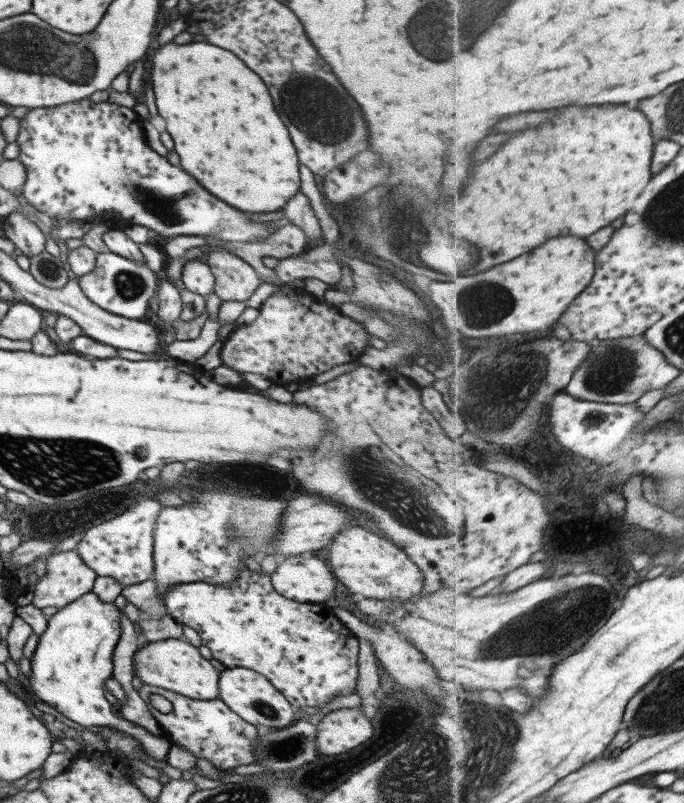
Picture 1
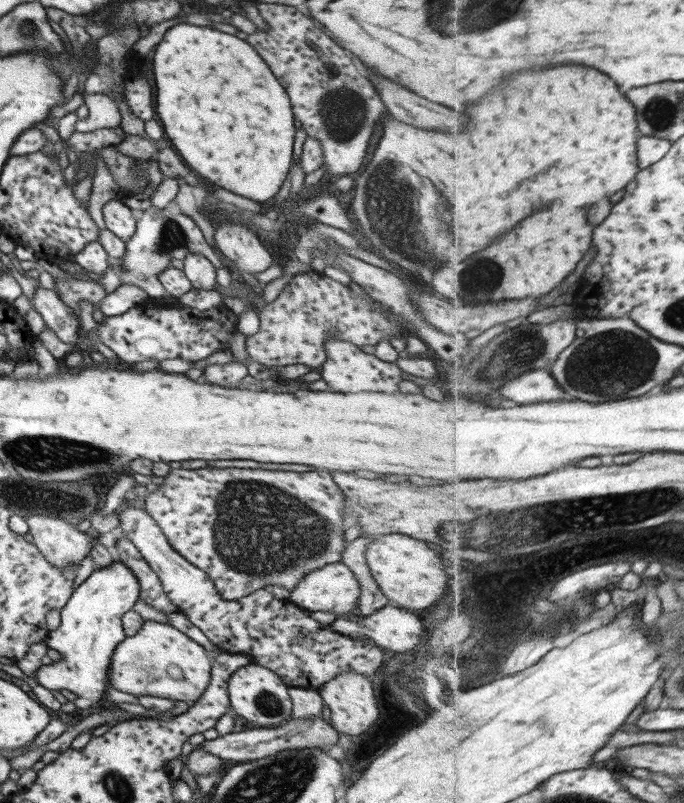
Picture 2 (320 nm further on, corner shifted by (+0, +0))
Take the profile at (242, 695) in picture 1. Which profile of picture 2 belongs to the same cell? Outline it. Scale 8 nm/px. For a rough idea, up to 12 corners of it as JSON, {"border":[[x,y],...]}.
{"border":[[249,662],[230,675],[235,714],[259,725],[287,721],[288,687]]}

